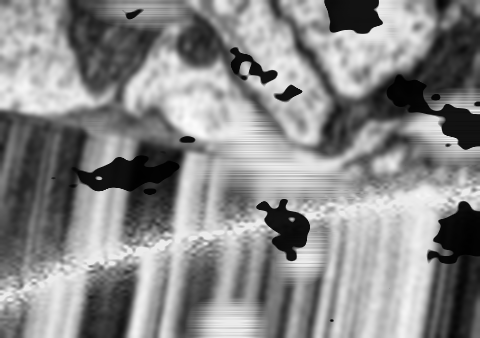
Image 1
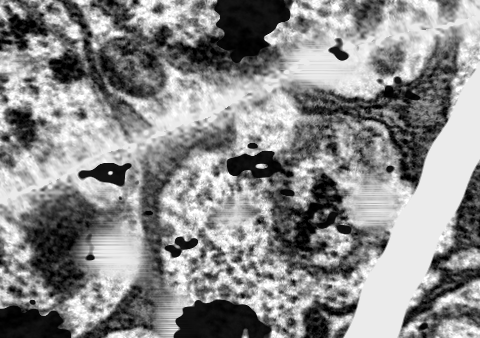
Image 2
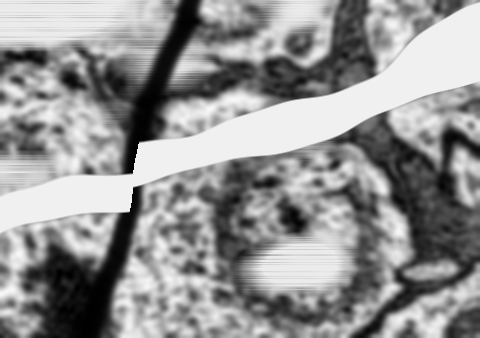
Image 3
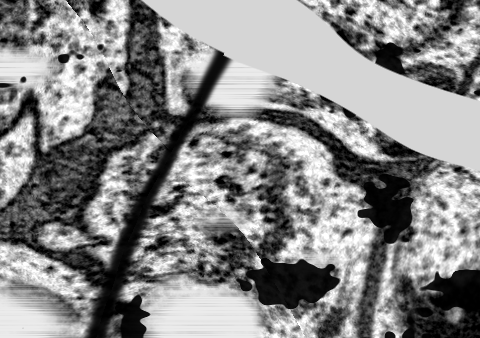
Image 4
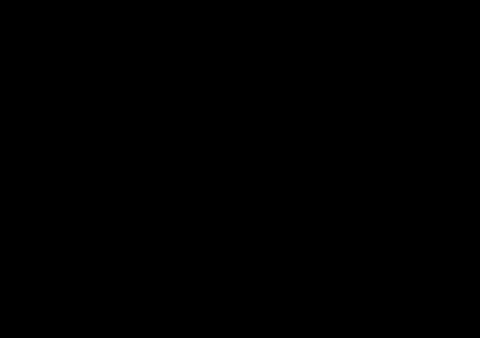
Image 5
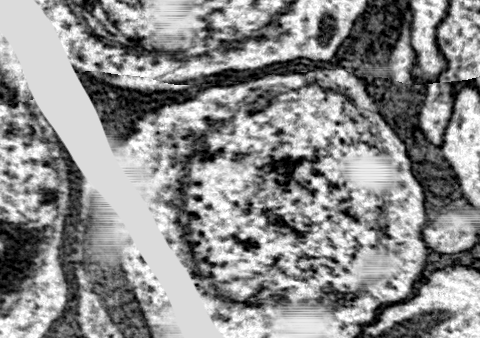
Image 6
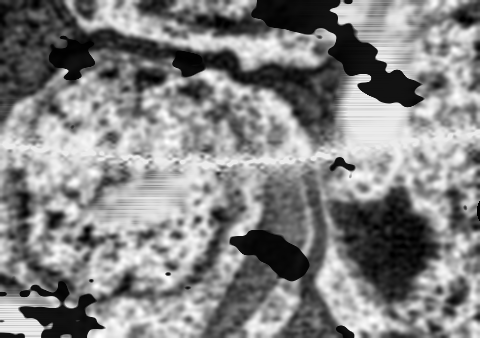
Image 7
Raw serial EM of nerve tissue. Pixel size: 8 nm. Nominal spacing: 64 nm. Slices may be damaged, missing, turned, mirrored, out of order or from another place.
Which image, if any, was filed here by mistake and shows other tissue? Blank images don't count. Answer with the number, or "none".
1

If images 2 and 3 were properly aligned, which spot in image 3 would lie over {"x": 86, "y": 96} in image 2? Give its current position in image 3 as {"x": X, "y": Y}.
{"x": 89, "y": 108}

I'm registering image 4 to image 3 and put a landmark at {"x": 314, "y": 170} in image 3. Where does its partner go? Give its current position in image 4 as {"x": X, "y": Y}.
{"x": 184, "y": 168}

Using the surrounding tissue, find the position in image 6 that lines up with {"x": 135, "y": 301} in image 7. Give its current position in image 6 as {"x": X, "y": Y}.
{"x": 266, "y": 315}

